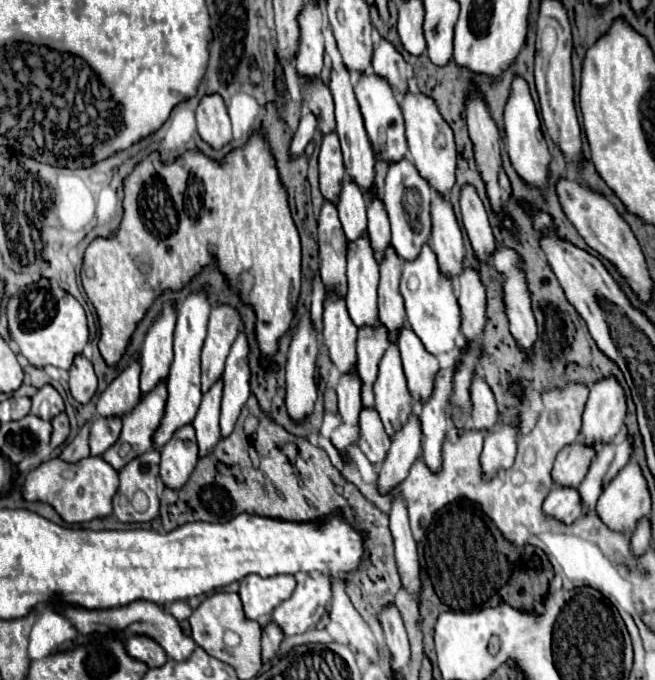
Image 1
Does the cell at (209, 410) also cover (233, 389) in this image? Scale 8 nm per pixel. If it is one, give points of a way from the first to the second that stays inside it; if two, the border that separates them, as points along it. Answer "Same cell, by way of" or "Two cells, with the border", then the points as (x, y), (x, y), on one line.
Two cells, with the border (221, 378), (223, 389), (223, 396), (221, 401), (221, 416), (219, 419), (221, 437)

